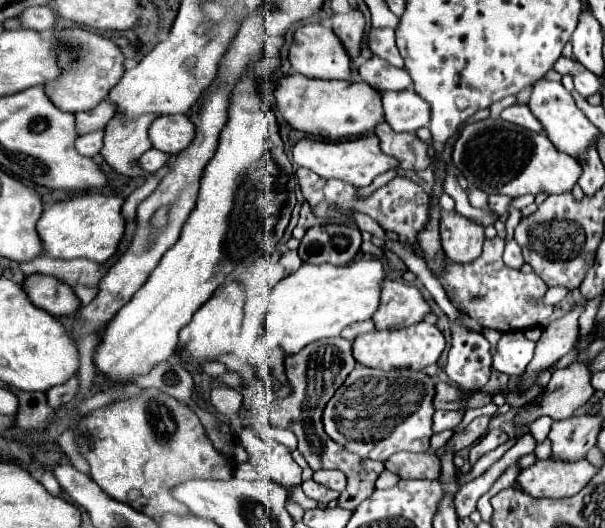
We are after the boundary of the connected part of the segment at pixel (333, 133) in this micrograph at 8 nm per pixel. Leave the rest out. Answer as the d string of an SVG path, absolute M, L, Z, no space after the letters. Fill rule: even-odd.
M285 75L279 79L275 89L277 109L283 119L297 131L309 135L321 135L329 141L359 137L369 129L375 129L383 123L383 105L381 91L367 85L365 81L327 81L327 79L311 79L305 75Z

